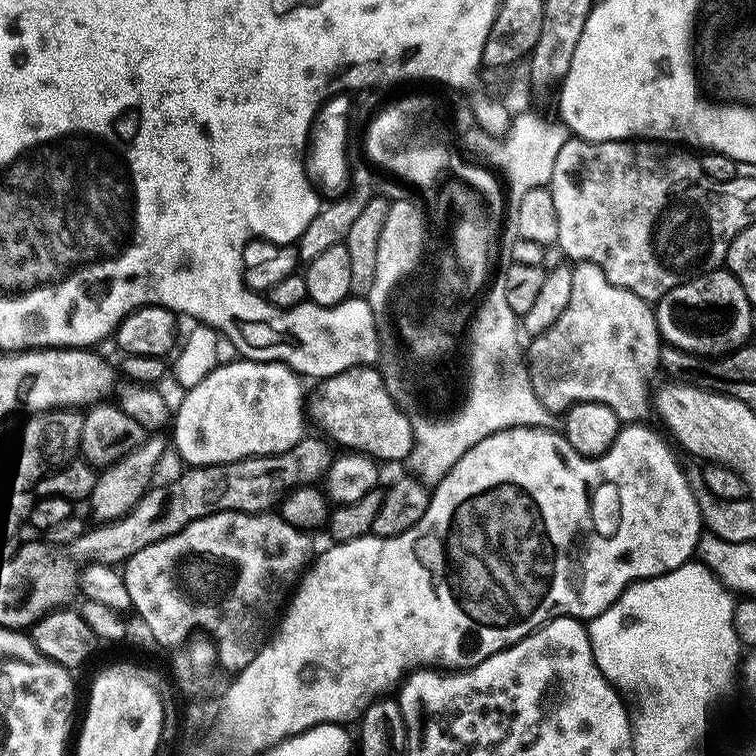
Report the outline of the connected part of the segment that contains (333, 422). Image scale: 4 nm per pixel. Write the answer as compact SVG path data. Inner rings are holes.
M375 367L351 368L342 374L328 376L315 387L316 393L313 396L311 393L306 408L311 423L313 420L329 441L337 445L340 443L344 450L363 452L377 462L407 461L412 453L412 424L408 414L400 410L390 398Z

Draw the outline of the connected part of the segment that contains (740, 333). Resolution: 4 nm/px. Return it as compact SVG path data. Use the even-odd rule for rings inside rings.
M727 270L703 271L685 284L674 286L674 290L655 301L654 311L661 337L696 356L715 358L749 343L754 305L747 300L738 278Z

